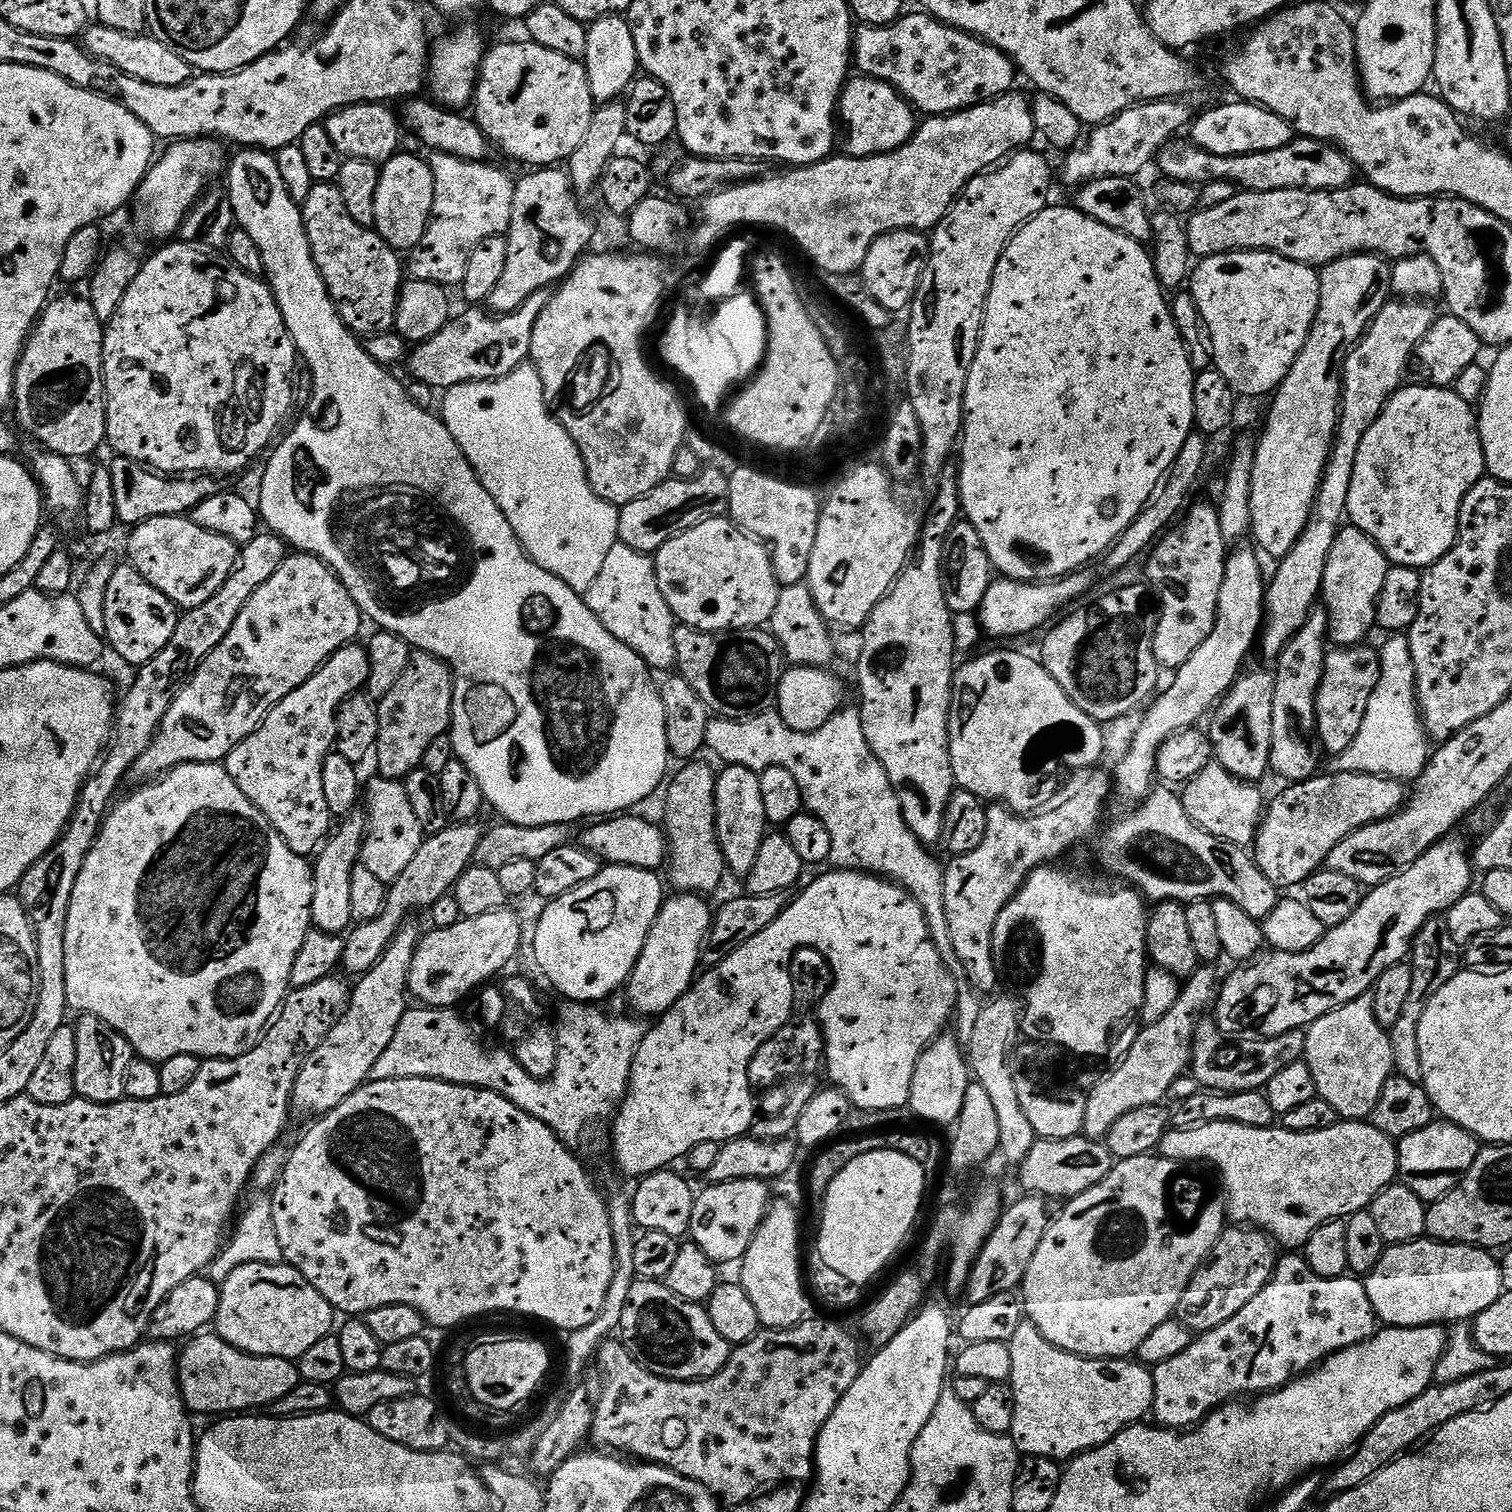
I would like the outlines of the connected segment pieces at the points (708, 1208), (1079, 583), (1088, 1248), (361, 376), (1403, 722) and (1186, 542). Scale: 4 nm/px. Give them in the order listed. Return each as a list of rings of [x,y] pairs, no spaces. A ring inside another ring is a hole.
[[[731,1180],[705,1187],[705,1192],[701,1191],[694,1202],[691,1243],[697,1244],[702,1254],[717,1266],[735,1265],[743,1260],[758,1226],[768,1213],[768,1188],[769,1185],[762,1180]]]
[[[1092,570],[1071,572],[1055,582],[1037,582],[1027,584],[1021,580],[1007,578],[993,579],[986,590],[986,598],[982,598],[978,609],[980,624],[988,636],[996,640],[1012,640],[1015,636],[1028,636],[1036,632],[1059,608],[1067,606],[1071,600],[1080,600],[1096,584],[1096,576]]]
[[[1149,1154],[1130,1158],[1113,1163],[1110,1174],[1102,1178],[1090,1190],[1072,1197],[1063,1205],[1060,1217],[1049,1223],[1046,1234],[1034,1250],[1034,1258],[1030,1258],[1030,1266],[1024,1275],[1022,1285],[1022,1299],[1024,1302],[1024,1314],[1027,1319],[1051,1344],[1062,1350],[1072,1352],[1075,1356],[1087,1356],[1097,1360],[1111,1360],[1113,1358],[1128,1358],[1142,1346],[1142,1341],[1153,1332],[1162,1322],[1173,1319],[1176,1315],[1176,1296],[1180,1296],[1180,1288],[1184,1288],[1184,1280],[1188,1280],[1188,1272],[1195,1272],[1198,1266],[1218,1242],[1226,1227],[1226,1197],[1224,1194],[1224,1182],[1219,1172],[1211,1164],[1203,1162],[1189,1162],[1187,1160],[1167,1160],[1159,1154]]]
[[[263,150],[237,152],[240,153],[233,160],[231,157],[226,168],[226,187],[236,215],[236,223],[250,234],[250,238],[254,238],[254,243],[262,254],[263,275],[282,310],[286,330],[292,335],[292,341],[296,343],[297,353],[302,357],[303,363],[305,360],[312,371],[312,397],[308,400],[308,409],[301,414],[300,421],[292,428],[292,433],[271,449],[267,457],[268,465],[264,468],[264,477],[260,480],[258,515],[266,525],[267,531],[275,532],[296,552],[307,552],[317,556],[342,581],[349,579],[348,548],[352,548],[353,566],[361,568],[368,579],[360,584],[364,592],[355,593],[361,613],[367,619],[369,616],[376,623],[377,629],[401,636],[413,649],[437,656],[452,669],[454,702],[450,735],[456,751],[455,759],[464,764],[466,770],[474,774],[474,778],[478,778],[478,786],[482,786],[485,801],[500,815],[497,817],[503,818],[507,823],[522,826],[571,825],[572,820],[580,820],[583,816],[611,818],[635,809],[632,807],[642,803],[647,796],[654,795],[656,787],[660,783],[661,787],[669,775],[666,710],[662,706],[657,681],[652,681],[653,669],[649,668],[645,660],[638,658],[638,654],[634,654],[634,650],[630,650],[626,642],[618,642],[618,638],[614,638],[614,634],[610,634],[610,630],[606,630],[606,626],[602,626],[602,622],[594,618],[594,610],[590,610],[581,593],[566,586],[566,582],[550,574],[550,570],[542,570],[538,562],[528,557],[518,534],[514,534],[514,526],[506,522],[506,514],[498,506],[498,502],[490,498],[486,486],[482,486],[482,482],[476,477],[466,454],[462,454],[458,442],[454,442],[443,419],[439,415],[431,416],[433,413],[429,409],[415,404],[408,396],[407,387],[403,383],[400,385],[388,373],[391,371],[385,365],[374,362],[361,337],[344,325],[340,311],[336,309],[326,282],[314,262],[301,205],[294,198],[290,198],[290,190],[286,190],[286,182],[282,182],[282,174],[278,174],[275,155]]]
[[[1392,634],[1384,648],[1379,649],[1380,677],[1374,694],[1370,694],[1370,706],[1366,706],[1366,718],[1358,738],[1341,756],[1335,757],[1334,768],[1338,772],[1368,772],[1371,776],[1390,776],[1401,782],[1415,781],[1428,764],[1430,737],[1424,731],[1420,719],[1420,705],[1416,703],[1416,667],[1408,637]]]
[[[1195,504],[1183,513],[1179,523],[1169,527],[1156,541],[1147,557],[1146,580],[1158,597],[1154,658],[1164,670],[1175,670],[1183,666],[1186,658],[1190,658],[1194,650],[1198,650],[1202,642],[1208,640],[1210,630],[1214,630],[1216,625],[1218,594],[1224,592],[1230,544],[1222,534],[1217,505]]]

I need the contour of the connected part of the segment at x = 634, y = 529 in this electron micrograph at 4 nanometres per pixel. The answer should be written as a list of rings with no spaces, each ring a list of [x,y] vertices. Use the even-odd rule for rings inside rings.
[[[708,466],[689,480],[669,478],[650,490],[650,494],[623,505],[618,518],[619,543],[639,552],[654,554],[663,544],[670,542],[670,538],[690,530],[690,526],[698,526],[698,522],[719,516],[727,517],[730,506],[729,473],[720,470],[719,467]]]

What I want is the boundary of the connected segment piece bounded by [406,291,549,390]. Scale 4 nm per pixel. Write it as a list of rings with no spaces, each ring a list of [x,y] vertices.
[[[547,291],[530,294],[518,310],[507,314],[493,314],[483,307],[472,306],[461,316],[460,313],[453,315],[434,338],[423,340],[411,349],[406,361],[407,367],[412,367],[411,379],[433,390],[447,390],[475,380],[506,378],[506,374],[531,357],[534,326],[542,310],[546,310],[548,297]]]

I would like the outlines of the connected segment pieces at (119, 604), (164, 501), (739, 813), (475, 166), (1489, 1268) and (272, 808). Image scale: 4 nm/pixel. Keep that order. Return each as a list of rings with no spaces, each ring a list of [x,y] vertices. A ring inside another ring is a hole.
[[[124,562],[114,570],[114,578],[110,578],[110,586],[106,586],[106,644],[112,648],[128,664],[139,666],[150,662],[174,638],[174,630],[178,626],[181,609],[162,594],[162,590],[154,590],[142,574],[133,568],[131,563]]]
[[[116,456],[111,461],[112,481],[114,482],[114,506],[118,510],[118,521],[121,525],[135,526],[150,518],[163,516],[188,516],[206,498],[222,491],[219,479],[203,474],[191,478],[169,478],[143,464]]]
[[[733,764],[721,767],[716,778],[716,833],[722,846],[727,871],[740,878],[747,878],[754,870],[758,849],[762,847],[770,825],[762,803],[760,773],[746,766]]]
[[[441,152],[431,153],[428,161],[434,174],[434,206],[426,234],[408,254],[406,268],[413,279],[434,282],[443,288],[457,287],[464,283],[467,263],[470,262],[474,247],[486,238],[507,233],[513,216],[515,181],[490,162],[455,158],[454,155]]]
[[[1431,1238],[1385,1247],[1382,1258],[1374,1270],[1363,1277],[1363,1282],[1366,1294],[1370,1294],[1370,1306],[1374,1306],[1377,1321],[1390,1328],[1417,1328],[1427,1324],[1451,1326],[1471,1322],[1486,1310],[1486,1306],[1494,1306],[1504,1291],[1500,1262],[1491,1251],[1473,1248],[1470,1244],[1441,1244]]]
[[[360,642],[344,645],[294,694],[286,694],[270,710],[262,726],[238,742],[222,762],[238,790],[266,814],[294,854],[311,857],[333,831],[334,817],[322,791],[322,770],[336,743],[338,710],[346,698],[367,685],[369,674],[367,647]]]

